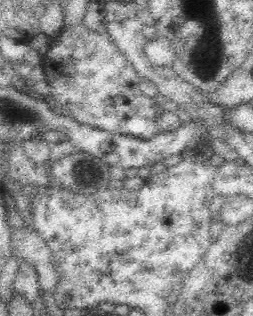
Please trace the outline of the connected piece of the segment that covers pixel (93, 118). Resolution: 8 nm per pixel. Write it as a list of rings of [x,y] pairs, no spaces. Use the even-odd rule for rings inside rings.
[[[81,23],[69,26],[63,33],[58,32],[53,37],[52,46],[42,61],[46,82],[50,87],[49,100],[54,107],[73,116],[80,124],[109,133],[151,139],[162,130],[157,107],[159,100],[143,91],[141,78],[136,75],[135,68],[131,67],[125,55],[119,51],[105,27],[101,25],[99,28],[101,30],[94,32]]]

